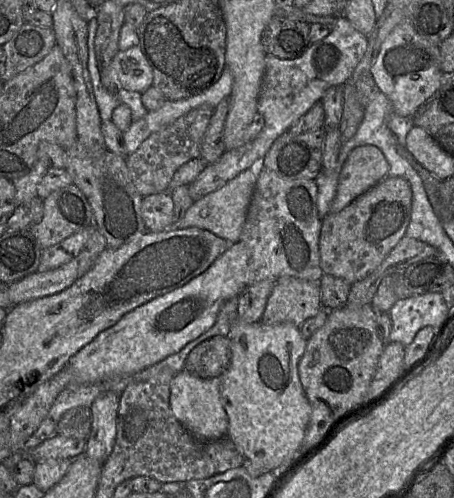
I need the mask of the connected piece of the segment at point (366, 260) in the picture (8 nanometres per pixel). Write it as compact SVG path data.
M386 177L341 211L328 213L322 219L319 240L320 266L323 274L343 279L350 285L366 278L405 235L411 219L411 203L412 190L409 182L401 177Z

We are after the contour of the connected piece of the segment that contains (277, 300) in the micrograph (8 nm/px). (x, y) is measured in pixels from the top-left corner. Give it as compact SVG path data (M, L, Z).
M284 276L276 281L260 321L267 325L291 323L300 328L321 308L319 282Z

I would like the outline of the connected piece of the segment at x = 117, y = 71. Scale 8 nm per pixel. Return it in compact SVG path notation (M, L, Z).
M140 46L118 51L111 64L112 79L119 87L143 93L153 85L153 71Z

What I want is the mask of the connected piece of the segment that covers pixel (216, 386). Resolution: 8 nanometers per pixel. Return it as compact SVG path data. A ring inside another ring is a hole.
M183 369L170 382L170 409L174 417L198 440L227 437L228 417L221 403L219 378L202 379Z

